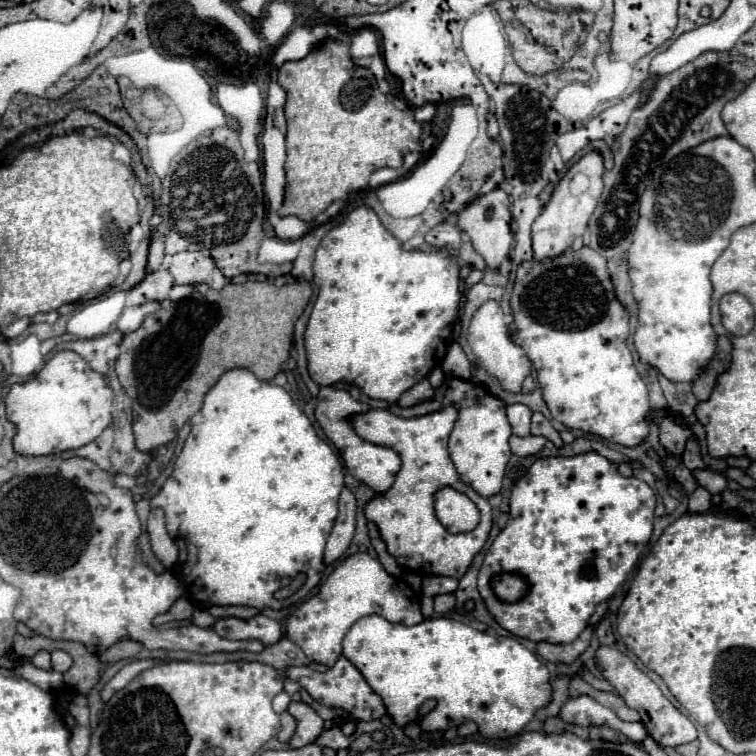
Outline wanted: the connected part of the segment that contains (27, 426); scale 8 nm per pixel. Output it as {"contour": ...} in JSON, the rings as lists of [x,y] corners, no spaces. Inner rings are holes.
{"contour":[[[58,351],[38,375],[12,385],[6,395],[6,417],[16,427],[14,451],[32,457],[78,449],[112,425],[112,403],[114,391],[104,375],[92,371],[74,351]]]}

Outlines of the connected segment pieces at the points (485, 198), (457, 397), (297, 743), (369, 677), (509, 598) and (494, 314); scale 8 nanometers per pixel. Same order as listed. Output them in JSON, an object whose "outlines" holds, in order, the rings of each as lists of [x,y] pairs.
{"outlines":[[[[496,187],[494,191],[480,195],[474,203],[466,205],[464,211],[458,215],[458,227],[470,235],[474,249],[486,259],[486,265],[490,269],[498,269],[498,265],[502,263],[502,259],[508,255],[508,251],[512,247],[508,193],[500,187]]],[[[446,376],[441,386],[435,389],[434,397],[426,399],[412,407],[400,407],[392,403],[388,407],[390,413],[398,417],[418,417],[432,411],[442,409],[444,405],[458,407],[458,419],[450,433],[450,459],[464,483],[468,483],[478,495],[492,497],[502,489],[504,469],[512,455],[508,439],[510,439],[510,423],[506,417],[506,403],[494,395],[490,395],[482,385],[460,379],[460,377]]],[[[292,701],[288,713],[296,719],[296,731],[288,741],[290,749],[300,749],[308,743],[314,743],[318,735],[324,731],[324,721],[316,715],[316,711],[304,701]]],[[[368,615],[358,619],[350,627],[342,641],[342,649],[344,657],[360,669],[368,685],[384,699],[388,713],[400,727],[416,721],[420,705],[428,699],[434,699],[434,709],[420,719],[420,727],[424,731],[440,731],[458,727],[464,721],[476,721],[484,740],[502,740],[502,737],[520,734],[526,723],[534,717],[534,711],[548,705],[552,699],[548,669],[514,637],[492,637],[488,633],[472,629],[470,625],[446,617],[424,619],[422,623],[412,627],[396,625],[394,631],[394,623],[386,621],[380,615]]],[[[498,573],[492,577],[490,587],[494,595],[504,603],[516,603],[524,599],[530,591],[528,581],[518,573]]],[[[486,301],[472,317],[470,327],[468,327],[468,345],[474,351],[474,355],[482,361],[482,365],[486,367],[486,371],[490,375],[494,375],[500,385],[512,393],[518,393],[522,389],[524,379],[532,373],[532,363],[526,357],[524,349],[518,347],[516,343],[512,343],[512,339],[508,337],[508,323],[506,323],[506,315],[502,313],[500,305],[496,301]]]]}

